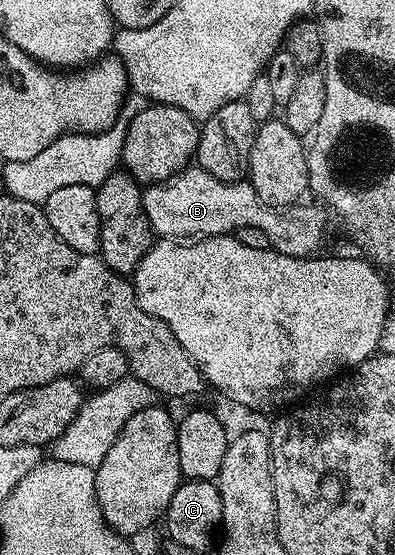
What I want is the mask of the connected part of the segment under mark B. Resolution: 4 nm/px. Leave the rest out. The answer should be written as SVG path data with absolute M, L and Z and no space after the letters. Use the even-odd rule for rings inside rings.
M193 163L190 164L188 169L183 169L181 172L176 173L173 177L169 178L164 183L153 183L148 186L141 194L141 207L145 210L149 226L153 228L154 234L161 239L200 239L202 237L224 237L226 235L236 234L237 230L243 227L259 227L259 231L263 231L263 235L267 235L270 246L276 253L283 255L291 255L292 257L312 257L318 252L317 249L325 241L325 213L326 210L320 204L305 205L306 203L298 203L292 207L286 208L284 211L278 211L271 205L264 205L259 199L259 195L255 191L255 187L249 184L248 180L243 181L224 181L223 179L215 179L215 175L211 175L207 171L203 171L201 166Z

